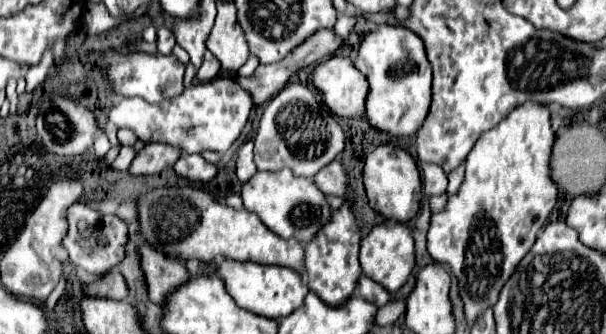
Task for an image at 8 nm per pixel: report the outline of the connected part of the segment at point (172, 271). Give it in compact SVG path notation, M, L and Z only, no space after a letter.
M139 243L137 253L149 301L163 305L167 291L171 291L171 287L179 287L179 283L185 283L189 275L177 259L153 249L149 243Z

